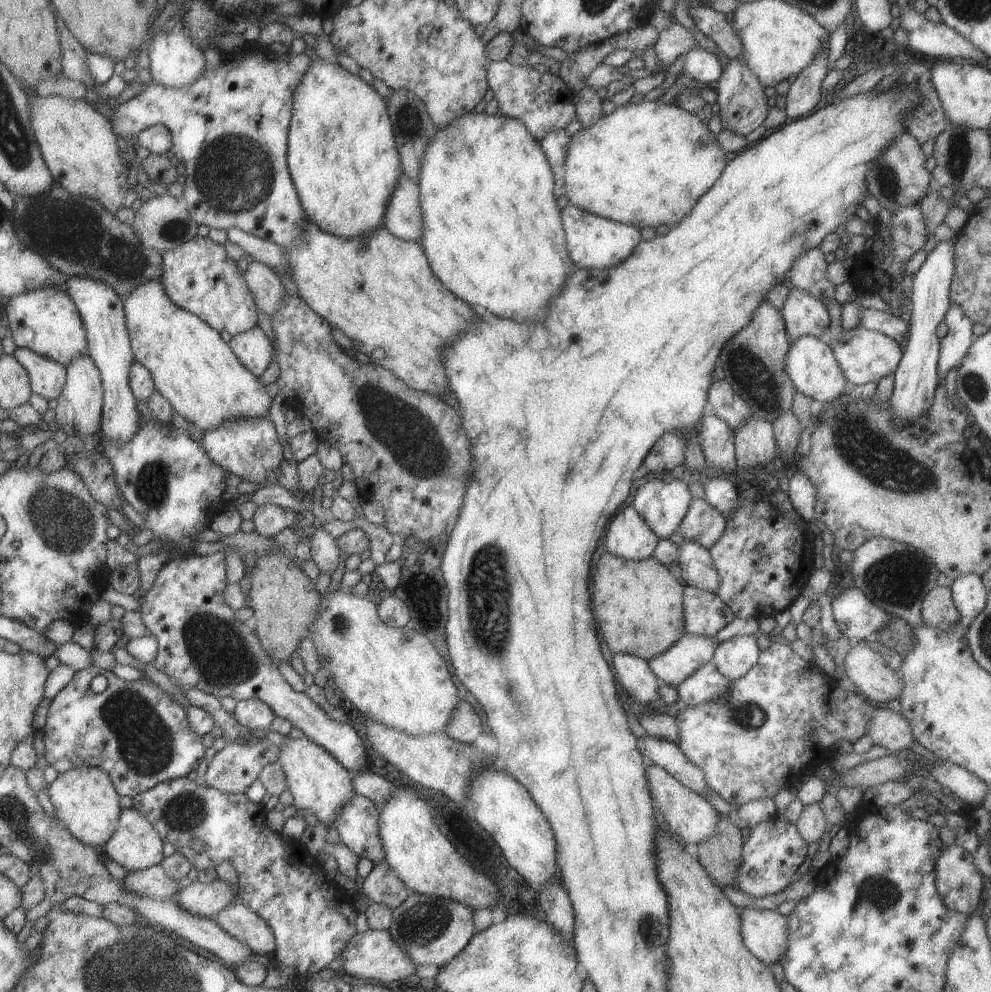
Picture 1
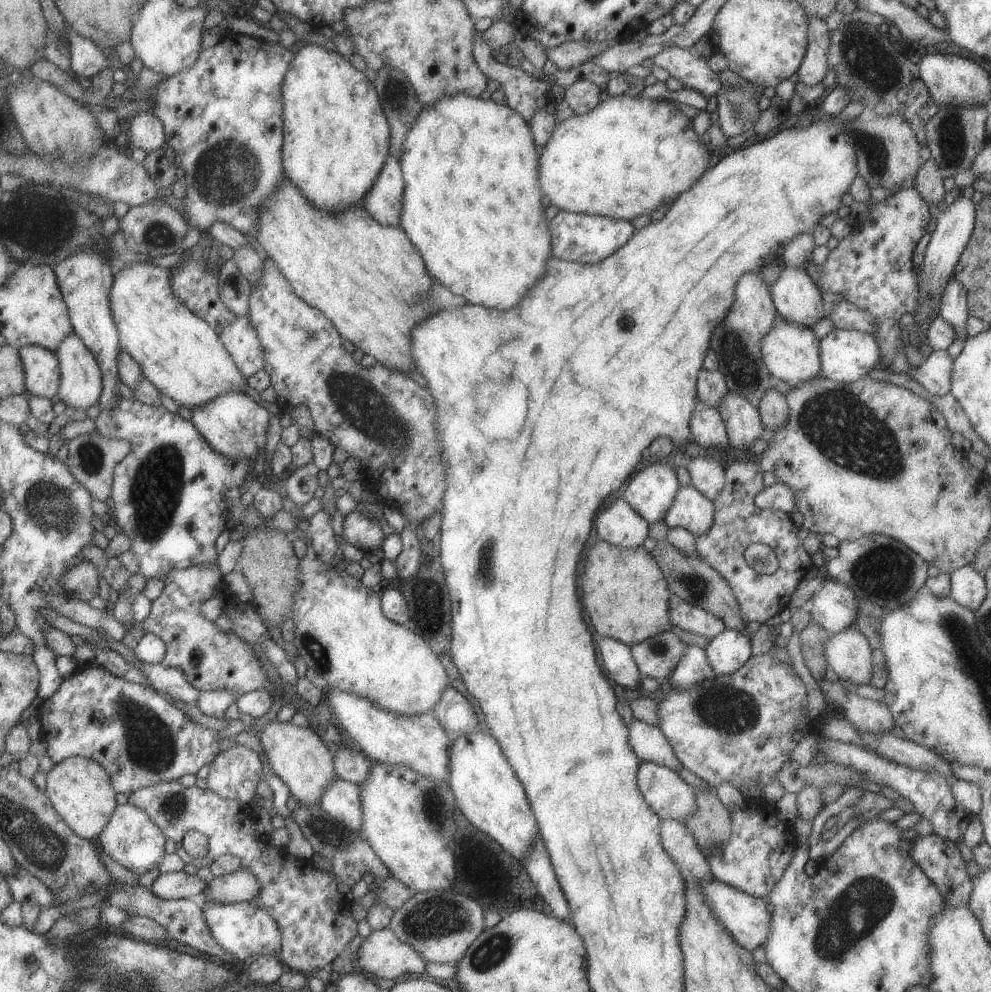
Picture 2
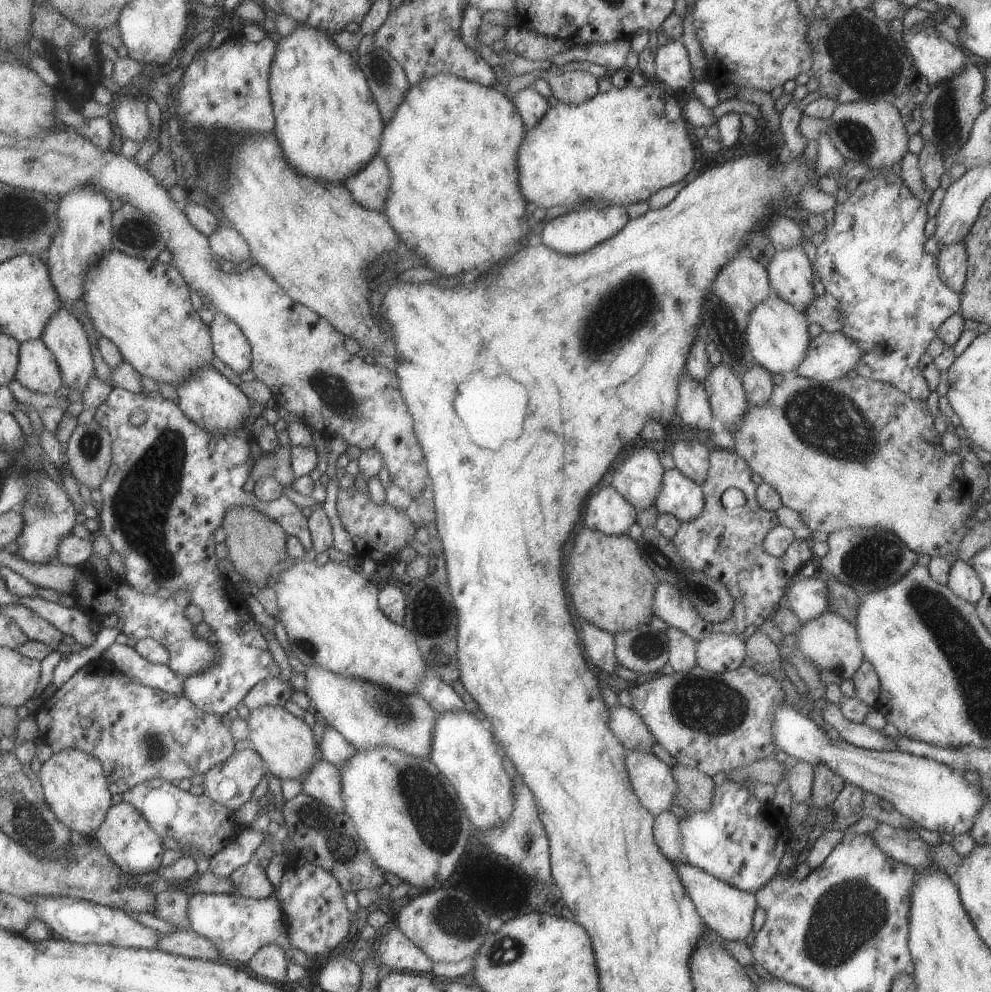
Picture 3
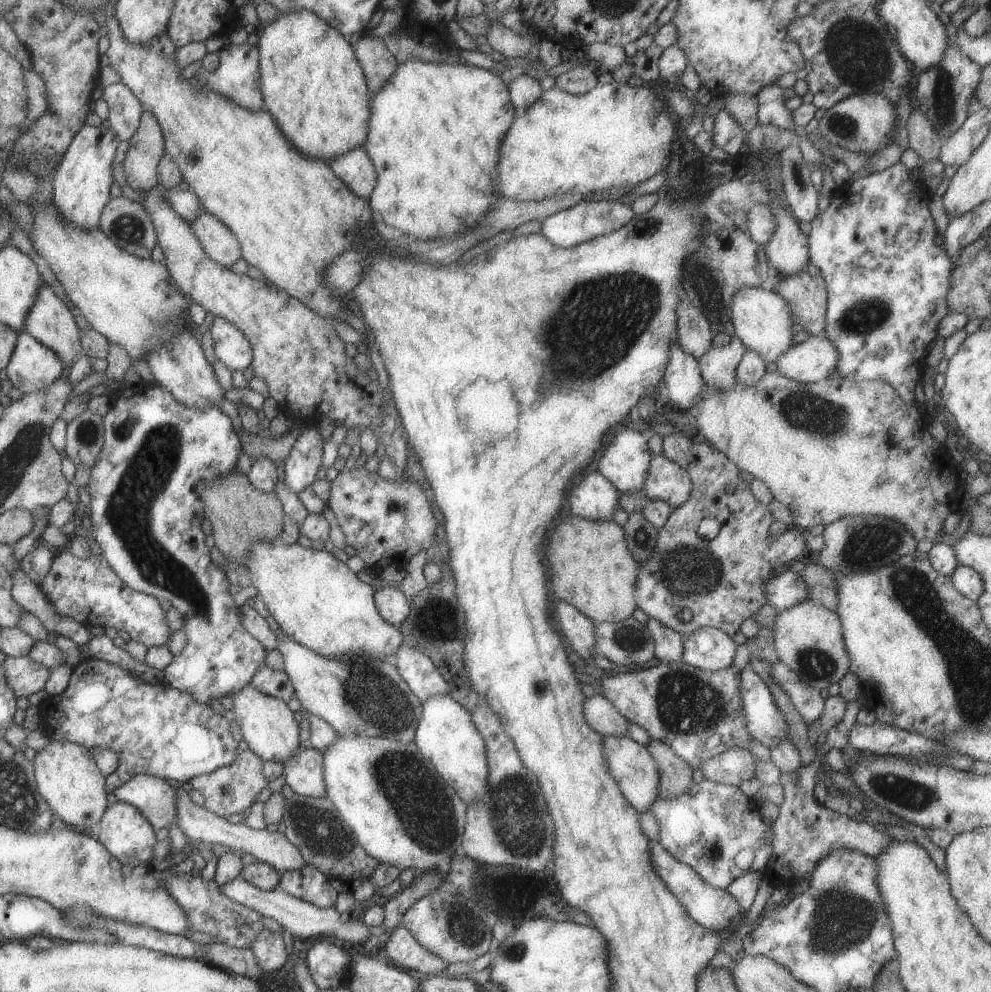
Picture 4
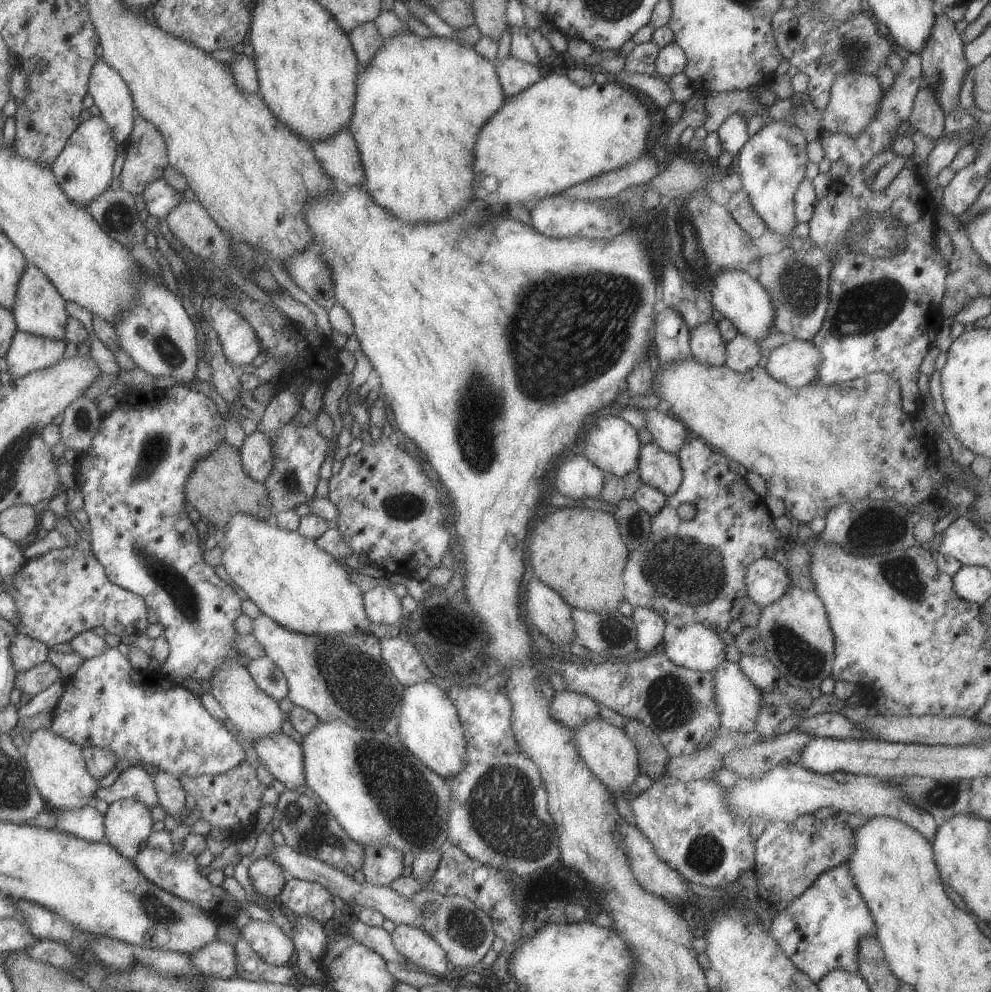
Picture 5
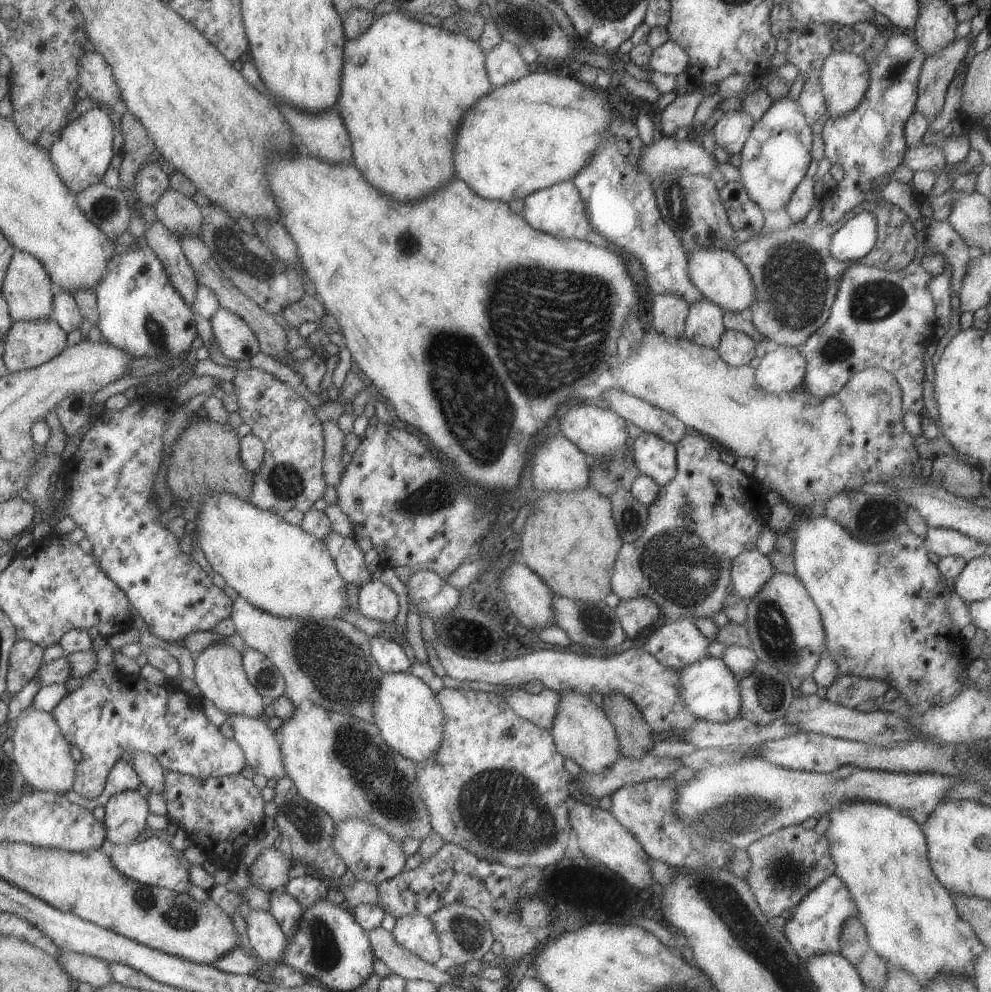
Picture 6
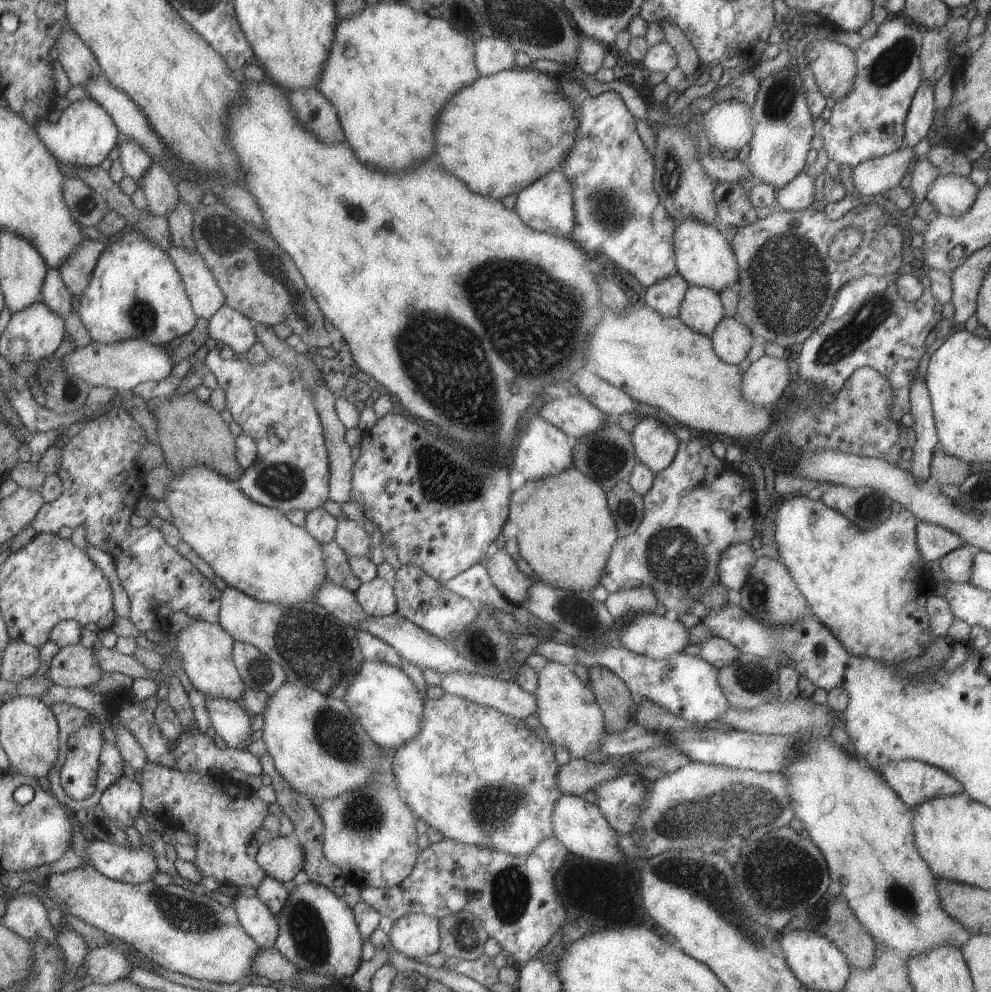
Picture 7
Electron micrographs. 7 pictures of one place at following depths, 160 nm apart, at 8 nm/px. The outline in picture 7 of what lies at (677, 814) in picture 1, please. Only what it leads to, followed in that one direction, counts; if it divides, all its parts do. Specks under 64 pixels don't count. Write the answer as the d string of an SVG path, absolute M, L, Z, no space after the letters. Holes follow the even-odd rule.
M547 661L537 674L534 722L543 726L547 740L553 745L562 746L571 759L583 759L591 752L601 752L601 739L605 734L603 713L590 688L575 676L570 666L561 663Z

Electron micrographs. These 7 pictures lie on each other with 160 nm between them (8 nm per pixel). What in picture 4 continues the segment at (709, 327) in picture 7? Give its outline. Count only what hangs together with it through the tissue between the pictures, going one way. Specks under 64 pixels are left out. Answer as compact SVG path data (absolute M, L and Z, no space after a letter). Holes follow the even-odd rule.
M739 337L724 347L709 347L697 360L704 384L712 389L726 391L736 382L736 366L743 356L745 345Z

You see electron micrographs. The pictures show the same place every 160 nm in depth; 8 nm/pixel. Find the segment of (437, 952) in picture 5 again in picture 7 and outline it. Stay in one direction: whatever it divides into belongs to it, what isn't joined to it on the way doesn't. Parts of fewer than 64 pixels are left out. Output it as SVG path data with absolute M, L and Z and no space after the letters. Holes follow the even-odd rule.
M409 913L394 920L388 937L392 947L422 961L440 947L438 918L425 913Z

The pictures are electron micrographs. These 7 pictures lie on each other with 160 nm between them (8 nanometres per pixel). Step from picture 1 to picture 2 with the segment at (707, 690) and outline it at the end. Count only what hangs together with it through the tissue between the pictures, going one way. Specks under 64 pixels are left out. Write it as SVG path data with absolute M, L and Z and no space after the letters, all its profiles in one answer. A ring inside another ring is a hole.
M689 645L670 674L669 682L678 691L686 691L715 676L717 675L708 663L705 651Z

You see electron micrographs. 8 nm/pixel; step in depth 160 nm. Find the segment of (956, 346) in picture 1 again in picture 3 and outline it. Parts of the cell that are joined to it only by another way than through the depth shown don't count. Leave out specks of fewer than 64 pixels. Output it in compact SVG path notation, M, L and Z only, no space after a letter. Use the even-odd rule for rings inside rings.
M961 242L941 247L936 257L942 283L960 296L966 279L964 244Z

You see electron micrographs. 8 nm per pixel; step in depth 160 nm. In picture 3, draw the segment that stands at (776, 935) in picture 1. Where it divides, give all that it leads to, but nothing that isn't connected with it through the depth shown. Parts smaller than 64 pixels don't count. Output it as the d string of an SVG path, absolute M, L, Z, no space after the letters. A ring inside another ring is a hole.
M689 863L674 867L706 928L715 931L725 941L743 941L751 932L751 919L757 907L755 895L732 887Z

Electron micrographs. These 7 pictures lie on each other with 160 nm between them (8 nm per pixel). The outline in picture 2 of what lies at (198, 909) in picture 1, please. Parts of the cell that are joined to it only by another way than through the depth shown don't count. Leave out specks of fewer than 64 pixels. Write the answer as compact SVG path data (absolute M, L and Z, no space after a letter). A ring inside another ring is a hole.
M247 869L216 876L206 884L199 900L207 900L219 904L250 901L259 892L258 880Z

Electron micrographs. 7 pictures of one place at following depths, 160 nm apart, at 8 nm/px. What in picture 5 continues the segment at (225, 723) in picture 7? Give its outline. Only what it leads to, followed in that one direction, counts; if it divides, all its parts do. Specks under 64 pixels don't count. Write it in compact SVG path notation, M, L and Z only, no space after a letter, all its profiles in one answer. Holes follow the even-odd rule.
M281 731L273 733L270 737L263 737L252 743L257 755L258 764L264 764L265 768L275 780L279 780L285 789L295 787L307 787L304 779L304 758L299 743L296 743Z

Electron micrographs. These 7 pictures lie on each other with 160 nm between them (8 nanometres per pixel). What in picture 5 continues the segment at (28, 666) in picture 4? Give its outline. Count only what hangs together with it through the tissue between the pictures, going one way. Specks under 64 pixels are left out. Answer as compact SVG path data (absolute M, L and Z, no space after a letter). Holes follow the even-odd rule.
M45 660L27 670L16 672L14 674L14 687L27 696L35 696L57 679L60 679L59 671Z

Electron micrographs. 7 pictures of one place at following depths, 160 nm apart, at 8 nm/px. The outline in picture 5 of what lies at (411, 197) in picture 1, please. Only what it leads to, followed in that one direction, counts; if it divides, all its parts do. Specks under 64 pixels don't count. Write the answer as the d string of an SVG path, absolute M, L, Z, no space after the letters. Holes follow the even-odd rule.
M347 129L334 133L324 141L309 144L327 176L343 180L350 187L363 187L364 170L354 138Z

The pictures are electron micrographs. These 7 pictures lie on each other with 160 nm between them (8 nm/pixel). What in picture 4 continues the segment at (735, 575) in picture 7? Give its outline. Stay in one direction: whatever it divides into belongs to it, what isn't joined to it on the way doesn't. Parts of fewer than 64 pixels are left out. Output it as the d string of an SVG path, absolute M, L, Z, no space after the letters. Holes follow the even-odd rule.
M789 568L778 570L769 577L764 583L764 593L766 602L778 611L809 599L806 584L799 574L792 573Z

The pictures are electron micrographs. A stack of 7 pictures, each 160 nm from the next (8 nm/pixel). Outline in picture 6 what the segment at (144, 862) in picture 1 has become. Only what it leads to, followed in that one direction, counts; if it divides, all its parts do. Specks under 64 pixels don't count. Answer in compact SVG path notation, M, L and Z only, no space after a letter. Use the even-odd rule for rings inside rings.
M123 791L109 797L104 804L105 838L115 844L129 846L139 840L145 828L147 801L137 791Z

